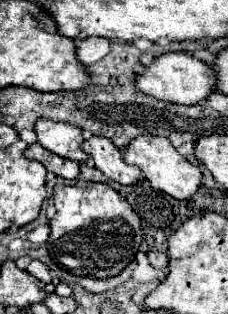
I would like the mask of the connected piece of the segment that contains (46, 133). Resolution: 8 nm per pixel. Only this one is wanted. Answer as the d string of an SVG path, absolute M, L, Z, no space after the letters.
M40 118L36 122L36 134L38 134L38 144L42 144L46 150L50 150L62 158L70 158L76 162L86 162L90 158L80 148L84 138L82 138L82 130L78 126Z

